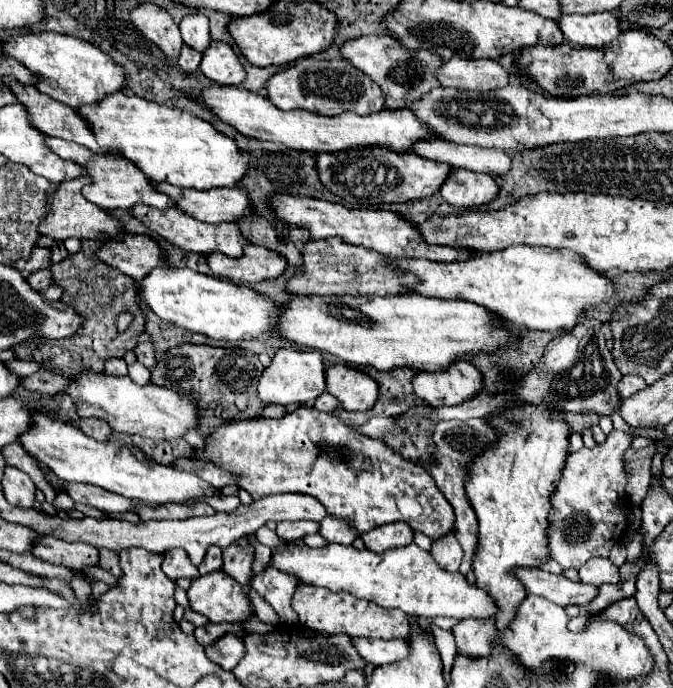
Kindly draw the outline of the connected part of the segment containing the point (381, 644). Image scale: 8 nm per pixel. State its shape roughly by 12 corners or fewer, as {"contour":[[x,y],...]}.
{"contour":[[351,637],[357,653],[373,665],[401,661],[405,639]]}

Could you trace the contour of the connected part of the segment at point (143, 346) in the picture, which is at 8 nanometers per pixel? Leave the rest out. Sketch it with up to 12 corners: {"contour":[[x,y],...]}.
{"contour":[[141,341],[133,349],[137,361],[147,369],[155,365],[151,341]]}

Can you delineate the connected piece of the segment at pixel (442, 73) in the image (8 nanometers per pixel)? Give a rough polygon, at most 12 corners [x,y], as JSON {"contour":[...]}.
{"contour":[[453,57],[437,69],[443,87],[491,91],[509,83],[493,59]]}

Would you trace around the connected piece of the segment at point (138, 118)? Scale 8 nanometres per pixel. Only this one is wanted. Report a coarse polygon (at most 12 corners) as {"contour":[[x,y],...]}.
{"contour":[[123,91],[77,113],[155,183],[235,187],[249,165],[203,119]]}

